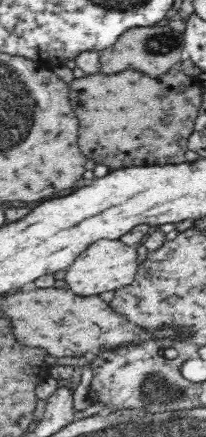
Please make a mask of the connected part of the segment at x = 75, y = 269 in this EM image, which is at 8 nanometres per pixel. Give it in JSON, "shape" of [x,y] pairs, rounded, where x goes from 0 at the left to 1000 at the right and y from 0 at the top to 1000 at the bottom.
{"shape":[[[500,547],[442,556],[320,618],[320,657],[369,675],[427,680],[485,675],[505,666],[558,666],[631,652],[655,636],[675,602],[660,590],[660,565],[592,551]]]}

